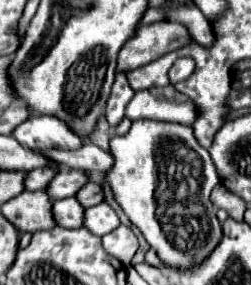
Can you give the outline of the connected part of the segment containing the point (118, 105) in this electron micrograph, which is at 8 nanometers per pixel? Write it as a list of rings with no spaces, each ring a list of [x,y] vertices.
[[[117,72],[117,78],[113,82],[113,90],[111,90],[111,98],[107,102],[107,110],[105,116],[109,120],[111,126],[117,126],[121,122],[121,118],[125,116],[125,108],[129,104],[129,100],[133,98],[133,90],[127,82],[127,74],[125,72]]]

